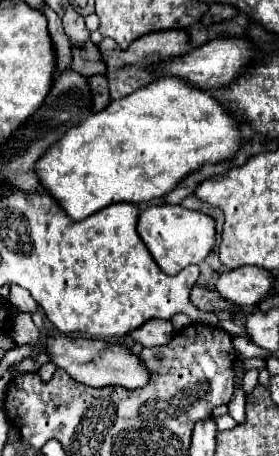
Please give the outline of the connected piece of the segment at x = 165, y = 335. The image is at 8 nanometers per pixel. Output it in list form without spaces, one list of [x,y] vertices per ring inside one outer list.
[[[153,318],[153,320],[147,320],[141,328],[135,328],[131,330],[131,338],[147,348],[151,346],[165,346],[171,342],[175,330],[173,330],[173,324],[169,320],[159,320],[159,318]]]

